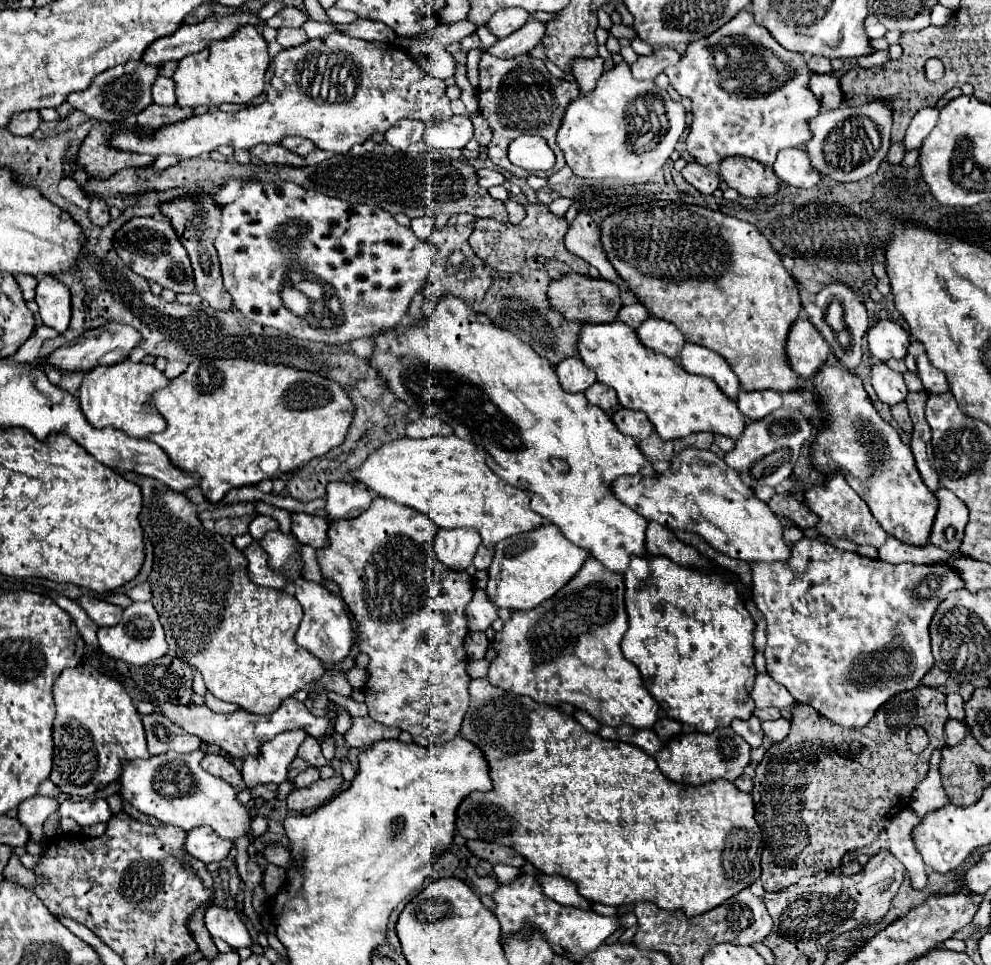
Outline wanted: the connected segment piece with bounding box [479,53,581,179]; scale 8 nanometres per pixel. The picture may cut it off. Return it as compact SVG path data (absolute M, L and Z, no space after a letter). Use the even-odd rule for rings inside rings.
M483 53L481 63L479 63L479 111L487 119L489 127L493 129L493 139L487 145L487 155L489 159L499 167L509 171L515 177L527 179L529 175L539 175L539 177L551 177L565 165L565 157L555 143L555 133L561 127L561 119L567 111L567 105L577 99L579 93L579 83L577 81L561 81L553 77L545 63L541 59L535 59L531 55L519 55L513 59L499 59L489 53ZM525 133L537 133L541 135L547 145L553 149L557 155L557 163L553 165L551 171L527 171L521 167L515 167L509 157L507 149L513 139Z

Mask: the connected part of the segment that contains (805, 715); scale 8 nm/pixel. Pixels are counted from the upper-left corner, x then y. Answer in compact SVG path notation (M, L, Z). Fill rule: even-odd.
M925 685L899 693L881 705L867 723L867 731L845 731L817 715L815 709L795 705L791 733L765 751L763 761L755 769L753 783L755 789L773 789L769 777L781 773L781 765L773 757L805 757L797 789L817 789L817 793L781 793L781 797L769 797L769 801L765 801L765 793L751 793L755 809L765 805L765 817L757 817L765 841L761 855L765 891L781 891L801 877L835 871L847 851L871 845L895 813L909 807L913 789L927 775L931 753L945 745L943 725L947 719L945 693ZM913 727L923 727L929 735L929 745L919 755L911 753L905 741ZM807 767L813 769L805 779Z

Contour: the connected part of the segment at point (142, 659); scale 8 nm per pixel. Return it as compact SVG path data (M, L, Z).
M133 603L123 611L123 619L115 627L101 627L97 631L97 637L99 637L99 649L105 657L113 661L125 661L135 667L147 665L169 653L163 625L159 623L159 615L151 603Z

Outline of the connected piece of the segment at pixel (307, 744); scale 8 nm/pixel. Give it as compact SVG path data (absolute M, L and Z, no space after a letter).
M307 737L299 749L299 757L303 757L305 761L309 761L313 767L323 767L323 765L329 765L329 761L323 757L321 753L321 745L319 745L319 739L317 737Z

